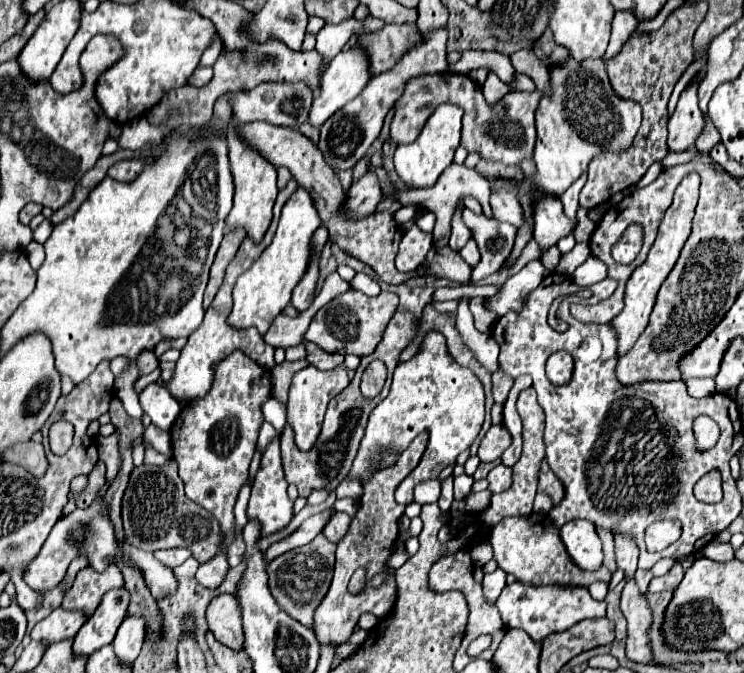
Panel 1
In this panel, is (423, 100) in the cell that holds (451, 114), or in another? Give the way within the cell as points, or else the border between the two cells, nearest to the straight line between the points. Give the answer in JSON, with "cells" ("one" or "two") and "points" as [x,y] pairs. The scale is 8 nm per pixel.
{"cells":"two","points":[[396,146],[413,143],[419,137],[423,127],[425,127],[427,119],[443,103],[454,103],[464,109],[460,145]]}

